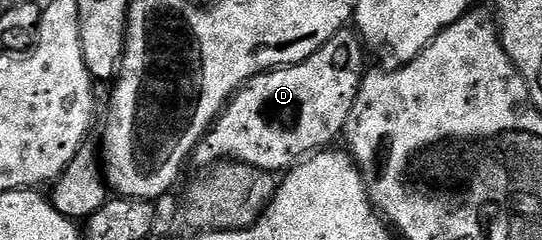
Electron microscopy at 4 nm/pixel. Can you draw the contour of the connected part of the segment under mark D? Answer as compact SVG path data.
M344 27L337 35L333 35L333 39L329 39L329 43L325 43L325 47L309 55L309 59L288 65L286 69L271 69L268 73L257 75L238 89L223 108L222 115L207 130L193 154L194 164L202 167L233 160L279 175L294 169L300 161L326 150L330 146L327 144L347 128L349 111L353 111L357 91L363 82L363 53L365 46L358 32Z

